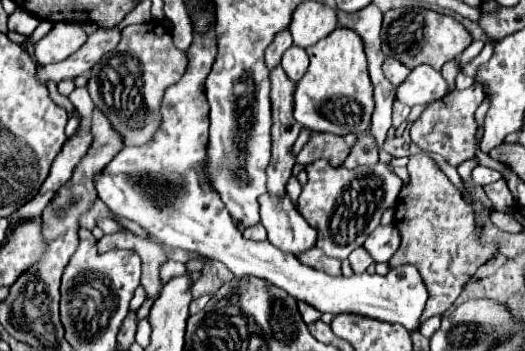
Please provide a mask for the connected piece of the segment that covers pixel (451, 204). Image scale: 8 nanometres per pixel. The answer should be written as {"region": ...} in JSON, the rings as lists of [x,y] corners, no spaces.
{"region":[[[426,153],[410,155],[408,173],[410,183],[400,191],[396,203],[396,227],[400,229],[402,243],[390,259],[390,267],[398,267],[402,263],[418,267],[430,293],[422,315],[424,321],[452,307],[476,269],[497,252],[498,244],[476,241],[470,203]]]}

